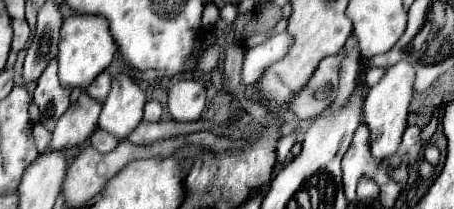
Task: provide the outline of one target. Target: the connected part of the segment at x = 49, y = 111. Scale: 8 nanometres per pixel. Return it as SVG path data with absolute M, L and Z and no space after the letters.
M53 59L47 65L47 69L43 71L43 75L39 77L37 89L35 89L35 97L33 97L33 101L41 109L41 123L49 131L53 131L57 119L67 111L69 95L71 95L71 89L65 89L65 87L59 85L57 59Z

